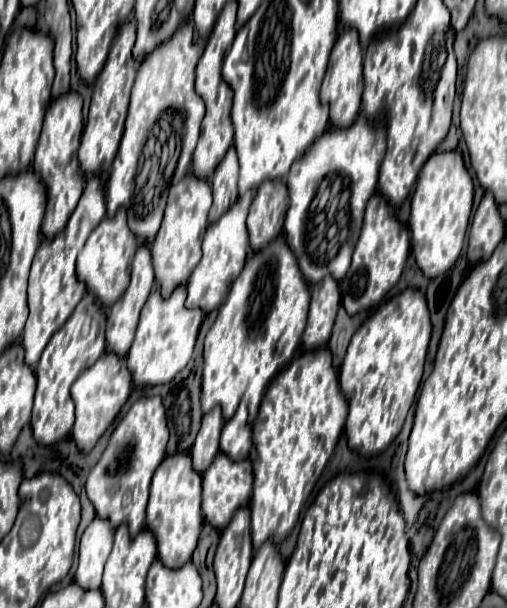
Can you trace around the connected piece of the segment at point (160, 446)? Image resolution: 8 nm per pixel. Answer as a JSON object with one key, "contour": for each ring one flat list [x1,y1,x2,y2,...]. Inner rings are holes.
{"contour":[[144,397,136,401,114,429,108,441,108,451,102,455,98,465,88,473,86,481,86,491,96,507,96,515,100,519,108,519,112,523,112,529,118,529,122,523,126,523,130,529,130,537,138,535,144,529,150,481,154,471,166,457,168,437,170,433,166,411,160,397],[130,509,132,521,128,521]]}

